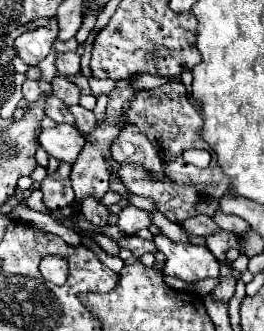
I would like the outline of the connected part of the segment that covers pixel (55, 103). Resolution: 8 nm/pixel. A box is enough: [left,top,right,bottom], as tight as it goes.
[45,94,75,124]

